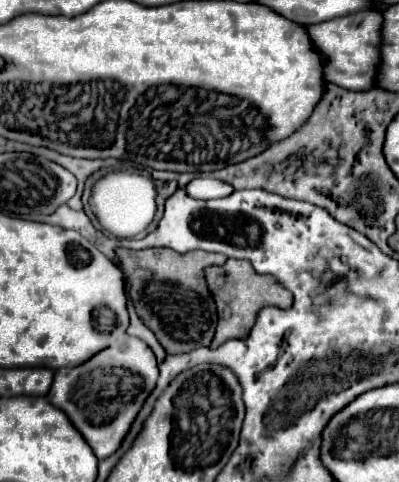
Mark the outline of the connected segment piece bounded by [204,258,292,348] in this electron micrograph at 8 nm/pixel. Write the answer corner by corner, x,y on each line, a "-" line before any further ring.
226,260
222,266
208,266
206,268
206,282
208,290
214,296
216,308
218,308
218,326
216,336
210,344
210,348
218,348
226,340
232,338
246,338
250,334
250,328
254,326
254,320
258,312
264,306
278,306
278,308
290,308
292,306
292,294
274,278
268,274
258,274
248,260

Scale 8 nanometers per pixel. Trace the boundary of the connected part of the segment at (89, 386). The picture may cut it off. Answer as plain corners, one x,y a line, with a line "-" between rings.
124,336
80,366
56,370
48,396
54,406
66,412
84,440
92,446
96,458
102,460
118,450
138,410
156,386
156,380
158,362
148,344
140,342
140,338

